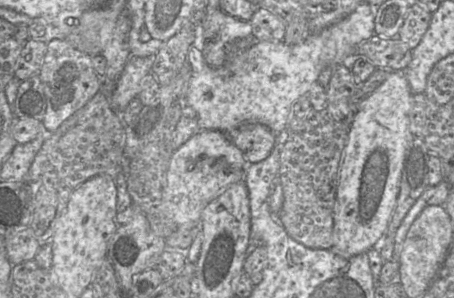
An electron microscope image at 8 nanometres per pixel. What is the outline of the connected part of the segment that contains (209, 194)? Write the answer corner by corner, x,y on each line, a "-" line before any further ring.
218,130
195,132
176,149
165,175
162,214
176,225
200,225
203,209
224,189
243,181
248,162
227,134

